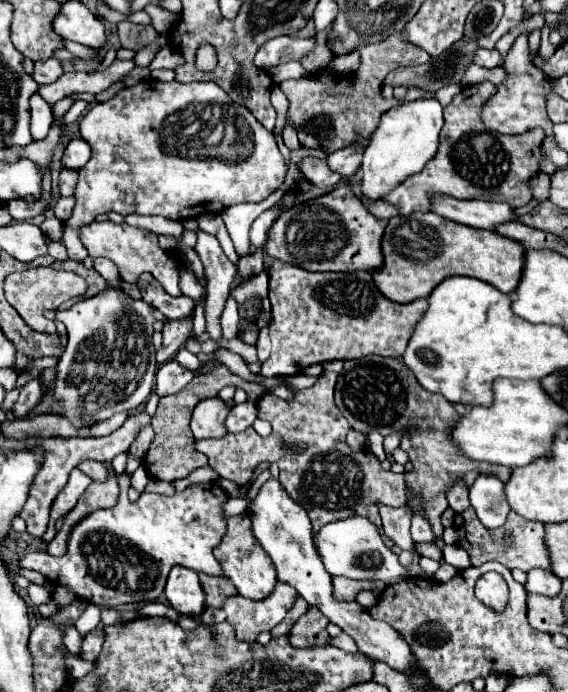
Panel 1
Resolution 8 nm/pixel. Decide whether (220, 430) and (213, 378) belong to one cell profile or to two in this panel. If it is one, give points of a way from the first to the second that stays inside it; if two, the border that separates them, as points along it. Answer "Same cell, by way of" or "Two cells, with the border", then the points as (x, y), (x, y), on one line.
Two cells, with the border (195, 440), (190, 429), (191, 416), (193, 410), (195, 409), (195, 406), (204, 399), (214, 398), (218, 396)

